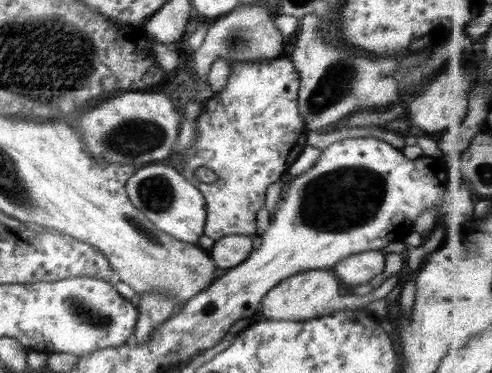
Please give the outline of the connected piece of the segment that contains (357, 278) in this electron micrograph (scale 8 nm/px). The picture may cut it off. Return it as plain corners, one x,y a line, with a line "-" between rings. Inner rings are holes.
365,251
342,259
330,270
340,282
351,287
370,282
371,279
383,273
385,252

